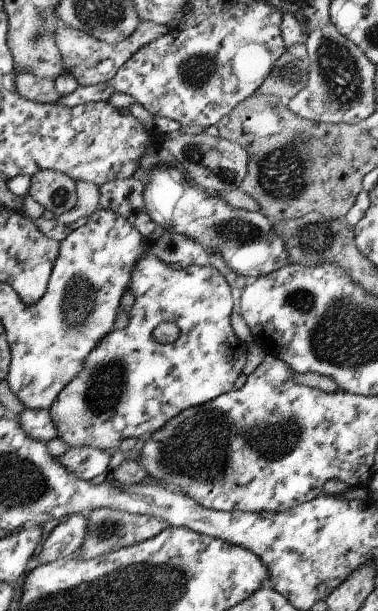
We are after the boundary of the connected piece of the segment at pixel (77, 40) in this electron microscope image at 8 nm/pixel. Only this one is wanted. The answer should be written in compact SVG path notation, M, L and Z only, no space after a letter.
M141 22L137 31L128 36L126 40L122 40L118 44L108 44L94 38L94 36L90 36L90 34L86 34L82 30L60 24L56 28L54 36L61 52L61 60L64 62L62 64L63 70L68 70L69 74L77 80L77 84L80 86L96 86L96 84L110 82L116 76L116 72L120 70L120 66L124 62L128 62L142 46L166 36L168 32L172 32L168 26L160 26L154 24L154 22Z

